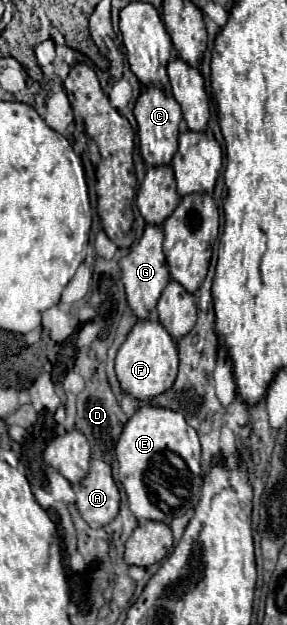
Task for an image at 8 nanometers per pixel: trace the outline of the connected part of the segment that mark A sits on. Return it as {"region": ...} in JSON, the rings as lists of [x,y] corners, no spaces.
{"region":[[[91,460],[89,474],[79,484],[73,484],[73,490],[77,494],[77,510],[89,526],[107,526],[119,514],[121,494],[111,476],[111,466],[103,460]]]}

